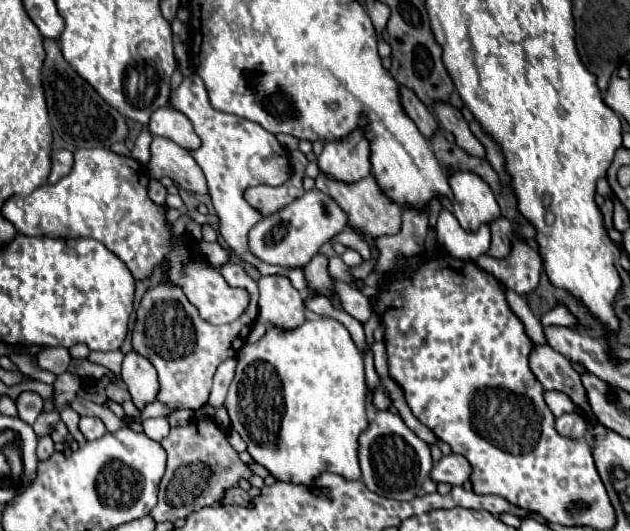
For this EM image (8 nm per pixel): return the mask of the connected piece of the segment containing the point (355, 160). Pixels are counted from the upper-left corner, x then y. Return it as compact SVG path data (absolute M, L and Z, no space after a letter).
M356 127L346 137L336 139L336 141L328 141L324 145L324 151L318 157L318 167L328 177L338 177L340 181L350 181L350 183L370 175L372 173L372 163L370 163L370 141L366 137L366 131L362 127Z

